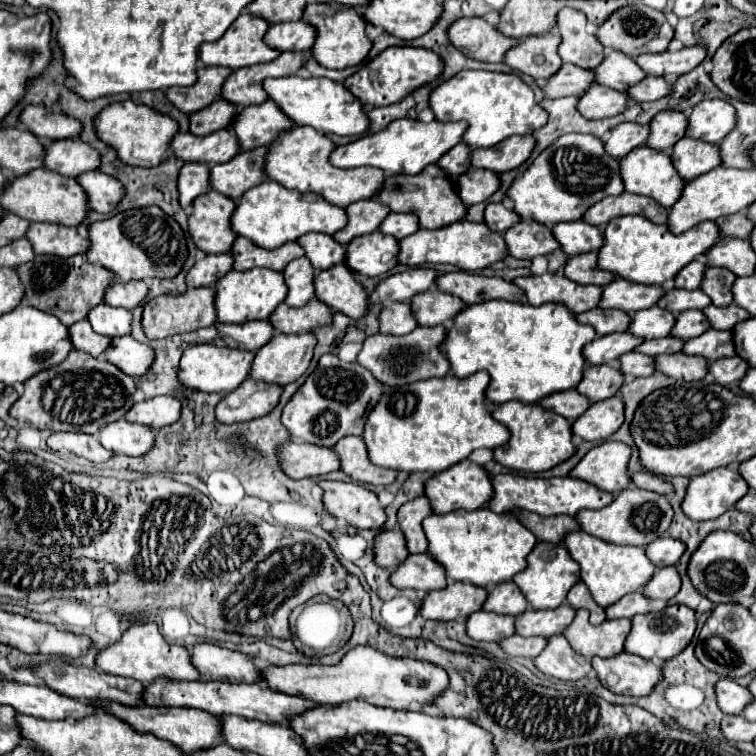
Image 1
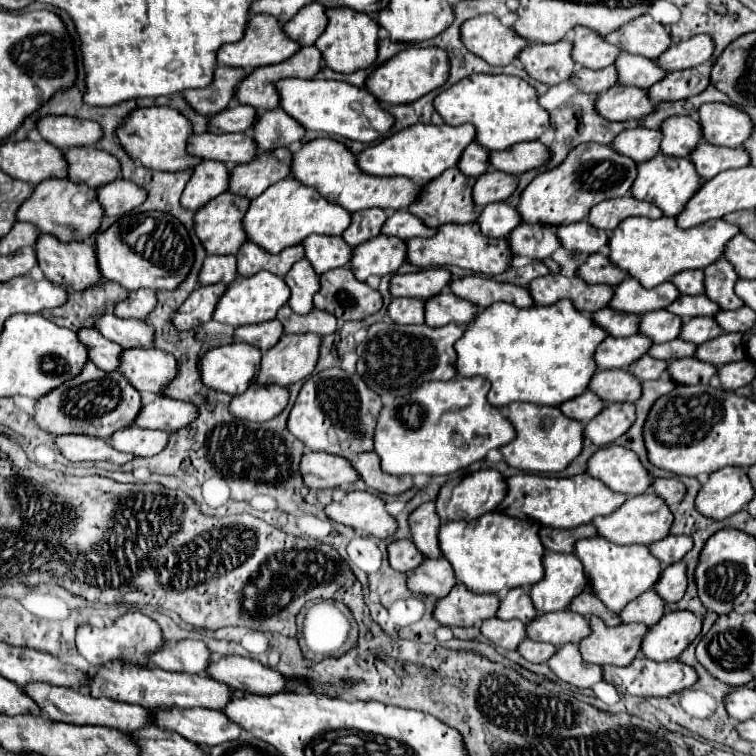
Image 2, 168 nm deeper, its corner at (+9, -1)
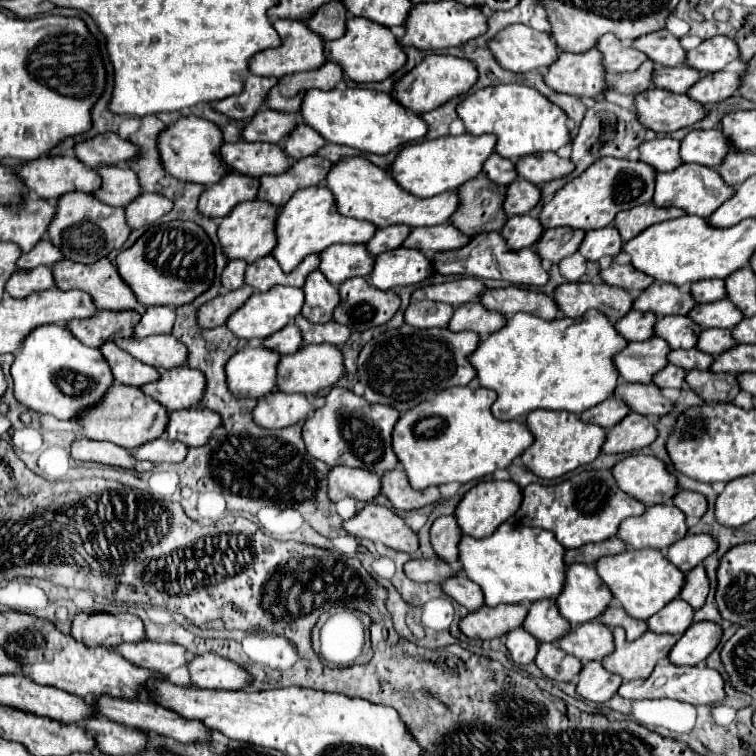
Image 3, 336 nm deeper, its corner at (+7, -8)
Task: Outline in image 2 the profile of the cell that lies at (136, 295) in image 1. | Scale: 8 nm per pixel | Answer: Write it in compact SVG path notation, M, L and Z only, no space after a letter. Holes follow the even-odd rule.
M139 289L131 293L131 299L115 307L115 315L123 319L145 319L157 305L155 289Z

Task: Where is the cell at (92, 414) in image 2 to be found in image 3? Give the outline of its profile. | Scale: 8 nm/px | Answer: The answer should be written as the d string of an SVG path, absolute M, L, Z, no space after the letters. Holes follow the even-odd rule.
M113 384L105 392L103 400L85 408L85 412L79 412L75 422L79 424L81 434L87 438L109 440L121 448L135 450L137 446L163 436L165 426L167 426L167 416L169 412L159 402L155 402L151 396L143 394L139 388Z

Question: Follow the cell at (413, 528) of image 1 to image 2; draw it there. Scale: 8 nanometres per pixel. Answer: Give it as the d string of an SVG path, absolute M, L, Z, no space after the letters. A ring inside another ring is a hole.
M435 501L423 503L421 507L417 507L411 517L409 517L409 525L411 525L411 533L413 533L413 543L417 545L417 549L425 555L425 557L441 557L441 547L439 547L439 527L441 527L441 519L435 511Z

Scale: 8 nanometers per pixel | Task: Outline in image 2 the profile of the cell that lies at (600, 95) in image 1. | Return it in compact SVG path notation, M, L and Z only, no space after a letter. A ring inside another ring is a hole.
M615 85L607 93L599 95L597 101L599 115L609 121L627 121L627 119L643 119L655 111L655 103L649 99L647 89Z

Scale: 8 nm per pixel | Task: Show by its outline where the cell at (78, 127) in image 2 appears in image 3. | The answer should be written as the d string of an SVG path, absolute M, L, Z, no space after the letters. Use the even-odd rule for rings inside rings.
M103 132L93 138L75 144L75 156L85 166L95 168L99 164L121 164L137 154L137 146L119 138L115 132Z

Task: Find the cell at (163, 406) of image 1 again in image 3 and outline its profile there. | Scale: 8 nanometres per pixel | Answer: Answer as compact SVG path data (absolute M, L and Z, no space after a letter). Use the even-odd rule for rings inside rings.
M189 408L169 414L165 434L169 440L179 440L187 446L203 446L221 426L221 416L207 408Z

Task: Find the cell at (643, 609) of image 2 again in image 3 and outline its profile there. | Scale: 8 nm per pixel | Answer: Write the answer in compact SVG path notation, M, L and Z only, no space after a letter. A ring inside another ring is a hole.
M671 600L665 608L661 608L661 612L653 614L647 624L649 624L649 630L653 632L667 632L667 634L675 634L675 636L681 636L689 624L693 622L693 608L683 602L683 600Z

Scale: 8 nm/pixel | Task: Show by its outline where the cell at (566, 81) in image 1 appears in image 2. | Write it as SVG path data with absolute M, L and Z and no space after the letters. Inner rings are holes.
M611 65L607 69L599 69L599 71L579 67L575 71L575 77L571 81L577 83L583 93L605 93L607 89L611 89L613 85L617 85L619 77L617 77L615 65Z

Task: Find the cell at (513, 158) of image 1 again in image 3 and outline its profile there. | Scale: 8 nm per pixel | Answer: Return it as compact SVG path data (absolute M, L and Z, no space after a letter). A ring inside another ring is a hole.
M547 152L545 156L525 156L525 160L515 162L515 168L519 178L529 180L535 186L555 178L563 178L573 172L571 160L559 158L555 152Z

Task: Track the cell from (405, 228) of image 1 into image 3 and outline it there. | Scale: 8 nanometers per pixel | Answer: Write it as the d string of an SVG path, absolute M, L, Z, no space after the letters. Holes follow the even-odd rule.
M439 224L439 226L433 226L433 228L411 228L403 246L433 254L433 252L461 248L467 242L469 242L469 236L461 234L455 226Z

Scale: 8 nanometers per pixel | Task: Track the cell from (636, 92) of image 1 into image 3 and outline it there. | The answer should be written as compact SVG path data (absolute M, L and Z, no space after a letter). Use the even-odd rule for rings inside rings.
M713 72L701 76L701 80L693 84L693 88L689 88L687 96L705 106L733 96L737 92L737 86L739 86L739 74Z

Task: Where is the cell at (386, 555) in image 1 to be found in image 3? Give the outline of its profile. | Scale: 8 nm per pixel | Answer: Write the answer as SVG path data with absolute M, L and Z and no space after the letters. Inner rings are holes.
M433 556L433 558L413 558L403 566L403 570L415 582L435 582L435 584L443 582L451 574L449 564L439 560L437 556Z

